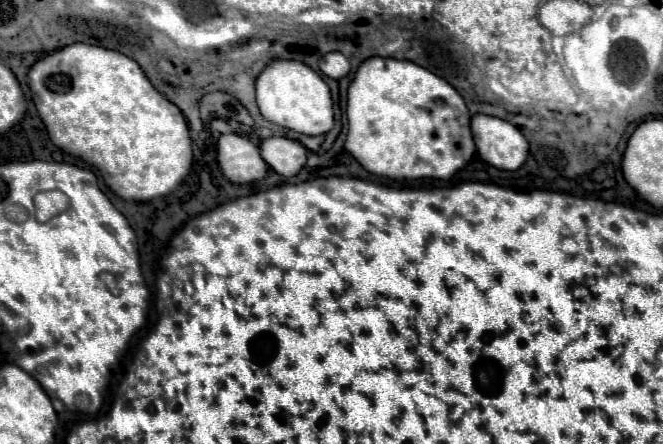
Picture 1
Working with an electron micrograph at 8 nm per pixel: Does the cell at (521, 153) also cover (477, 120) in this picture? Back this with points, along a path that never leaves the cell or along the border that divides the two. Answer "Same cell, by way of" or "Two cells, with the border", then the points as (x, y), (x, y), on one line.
Same cell, by way of (521, 145)

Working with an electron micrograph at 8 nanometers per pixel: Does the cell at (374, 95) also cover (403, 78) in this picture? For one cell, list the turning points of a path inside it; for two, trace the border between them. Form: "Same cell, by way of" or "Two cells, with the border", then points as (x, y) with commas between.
Same cell, by way of (395, 74)

